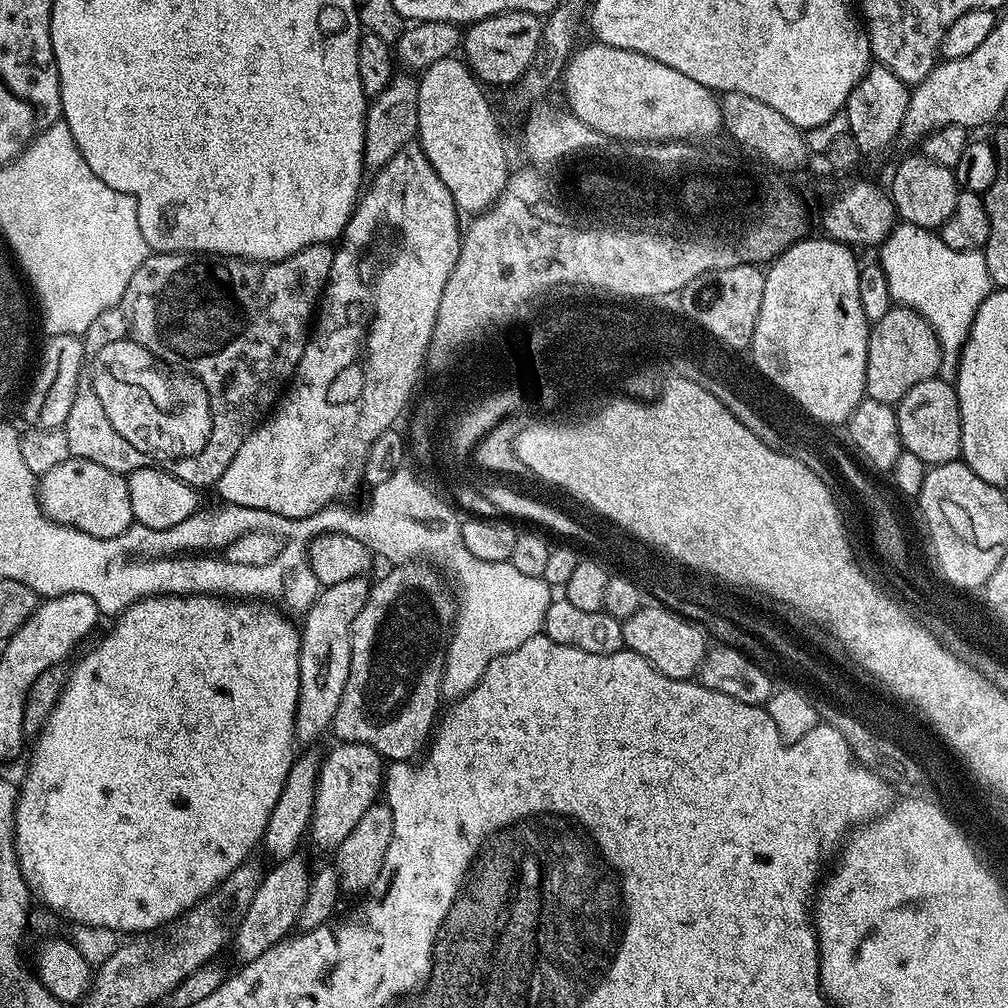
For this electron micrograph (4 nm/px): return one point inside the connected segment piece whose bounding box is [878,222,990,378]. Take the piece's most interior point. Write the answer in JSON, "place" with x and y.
{"place":[923,274]}

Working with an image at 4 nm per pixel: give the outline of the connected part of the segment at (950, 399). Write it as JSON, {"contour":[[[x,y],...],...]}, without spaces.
{"contour":[[[933,378],[918,382],[918,386],[910,386],[895,409],[903,451],[914,454],[925,466],[961,459],[962,422],[958,398],[955,387],[947,379]]]}

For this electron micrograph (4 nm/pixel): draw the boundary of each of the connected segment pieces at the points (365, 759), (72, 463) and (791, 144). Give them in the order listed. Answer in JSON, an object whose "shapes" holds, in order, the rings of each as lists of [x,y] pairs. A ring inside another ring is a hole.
{"shapes":[[[[340,742],[337,745],[323,757],[310,825],[310,840],[312,836],[318,847],[332,850],[339,849],[346,836],[358,825],[362,814],[377,802],[386,775],[385,757],[369,744]]],[[[75,458],[58,462],[52,470],[39,477],[38,495],[45,514],[51,520],[70,524],[94,538],[113,540],[134,523],[127,479],[119,472],[106,470],[106,466],[98,466],[98,462]]],[[[726,92],[719,97],[720,102],[720,118],[722,128],[737,145],[750,146],[756,149],[759,159],[766,162],[769,160],[772,164],[777,164],[780,168],[788,168],[791,164],[800,164],[807,158],[810,153],[810,144],[806,139],[805,133],[801,129],[795,128],[786,118],[782,118],[782,114],[778,114],[778,110],[774,110],[774,106],[766,106],[766,102],[758,102],[758,98],[750,98],[750,94],[742,94],[741,92]]]]}

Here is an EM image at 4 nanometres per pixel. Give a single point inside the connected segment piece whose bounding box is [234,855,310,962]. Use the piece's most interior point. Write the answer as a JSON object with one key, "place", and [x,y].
{"place":[277,907]}

